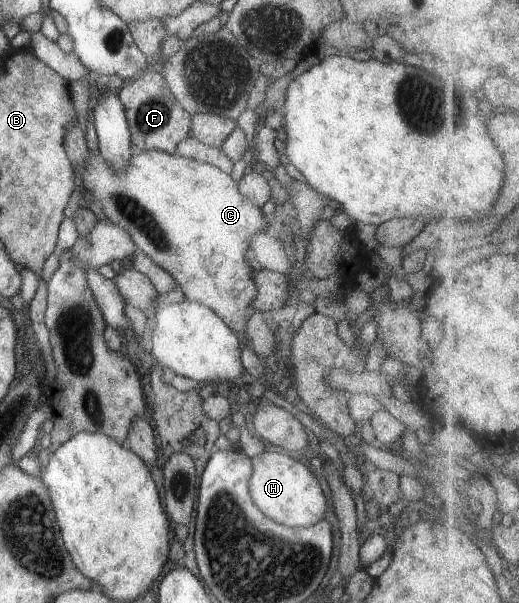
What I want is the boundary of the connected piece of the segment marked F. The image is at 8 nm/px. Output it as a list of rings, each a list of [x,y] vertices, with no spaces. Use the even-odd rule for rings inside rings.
[[[157,69],[143,71],[139,78],[116,91],[123,106],[130,144],[138,150],[159,150],[175,155],[177,144],[187,137],[190,115],[179,106]]]

